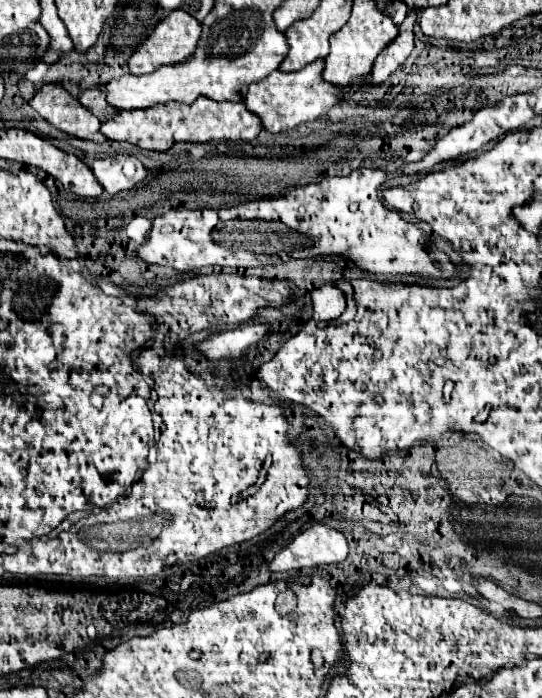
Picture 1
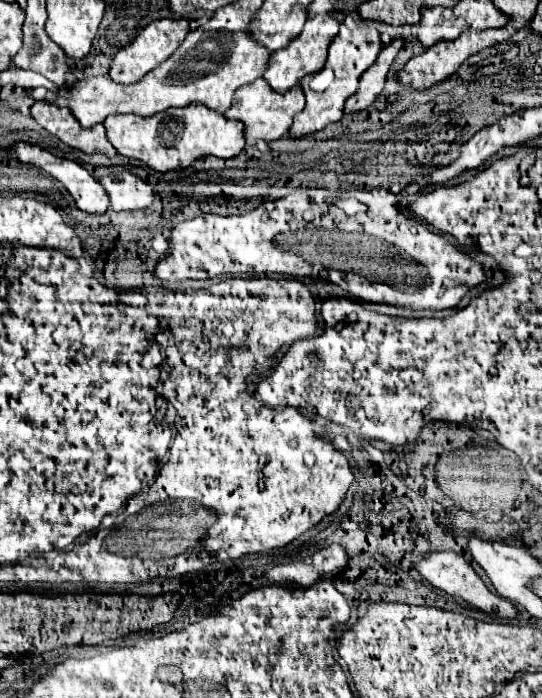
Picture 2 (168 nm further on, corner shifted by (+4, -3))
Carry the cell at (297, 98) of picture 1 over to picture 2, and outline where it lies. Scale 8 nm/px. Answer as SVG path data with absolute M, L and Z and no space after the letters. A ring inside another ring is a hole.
M259 78L247 86L241 86L233 98L233 106L225 112L225 118L239 120L245 124L245 138L247 144L255 144L257 140L279 140L289 134L289 128L293 124L293 116L301 112L305 106L305 94L301 92L301 84L293 86L293 90L287 92L275 92L265 82L265 78Z

